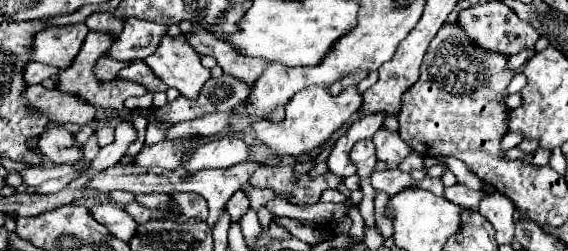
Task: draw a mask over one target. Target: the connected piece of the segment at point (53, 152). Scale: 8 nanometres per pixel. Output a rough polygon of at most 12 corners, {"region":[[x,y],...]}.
{"region":[[48,127],[38,147],[56,165],[82,159],[64,127]]}

